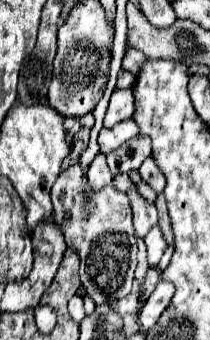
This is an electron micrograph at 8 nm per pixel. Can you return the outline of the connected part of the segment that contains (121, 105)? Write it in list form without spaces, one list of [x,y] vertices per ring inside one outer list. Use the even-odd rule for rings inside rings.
[[[116,88],[114,94],[112,94],[112,98],[110,98],[110,106],[106,110],[106,116],[104,116],[104,126],[112,128],[120,120],[132,118],[132,110],[134,110],[132,90],[130,88],[124,88],[124,90]]]

